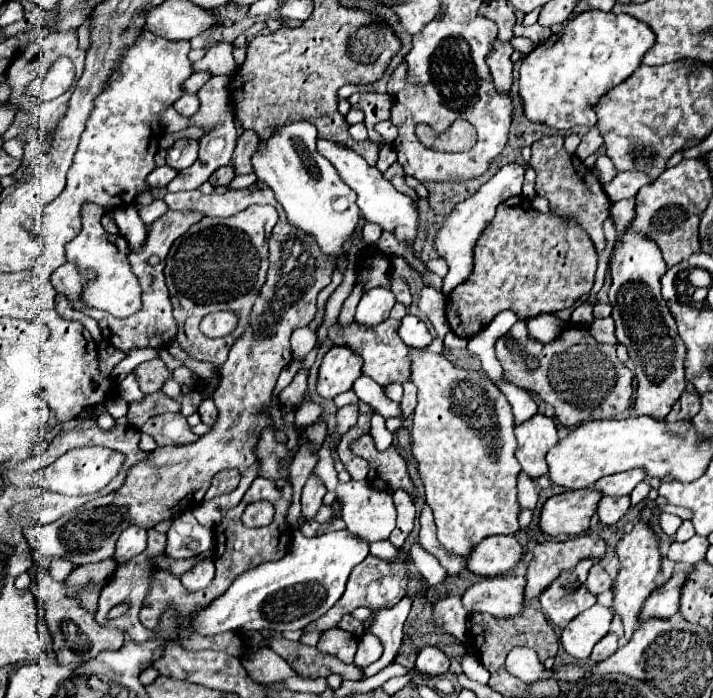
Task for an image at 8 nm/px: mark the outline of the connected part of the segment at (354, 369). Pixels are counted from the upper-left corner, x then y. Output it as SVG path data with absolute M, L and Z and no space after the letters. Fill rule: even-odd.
M332 347L318 371L318 395L334 399L336 395L352 389L352 383L362 375L362 357L352 353L348 347Z

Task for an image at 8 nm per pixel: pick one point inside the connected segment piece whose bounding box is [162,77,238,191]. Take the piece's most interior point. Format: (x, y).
(214, 116)

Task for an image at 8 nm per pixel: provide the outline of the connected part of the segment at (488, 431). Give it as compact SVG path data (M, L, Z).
M408 349L412 383L418 387L418 405L414 409L412 427L412 453L418 461L418 473L426 489L426 501L434 511L438 527L438 541L454 555L466 557L474 545L490 535L514 535L518 525L518 499L516 477L520 473L518 459L514 457L514 421L508 399L502 391L482 373L466 371L452 365L446 357L424 349Z

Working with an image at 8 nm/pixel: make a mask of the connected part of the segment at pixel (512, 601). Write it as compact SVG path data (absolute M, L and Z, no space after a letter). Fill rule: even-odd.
M492 577L474 583L462 595L464 609L468 613L480 611L490 613L494 617L514 617L524 609L524 577Z

